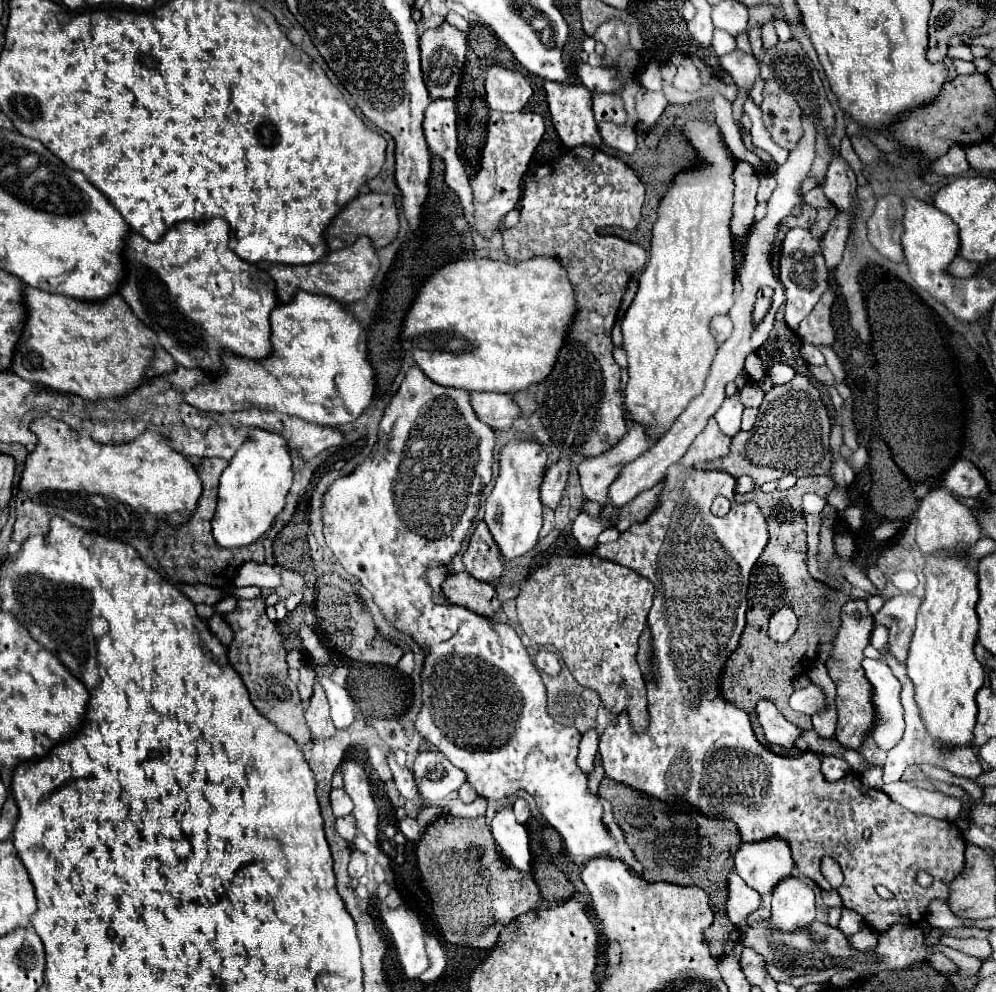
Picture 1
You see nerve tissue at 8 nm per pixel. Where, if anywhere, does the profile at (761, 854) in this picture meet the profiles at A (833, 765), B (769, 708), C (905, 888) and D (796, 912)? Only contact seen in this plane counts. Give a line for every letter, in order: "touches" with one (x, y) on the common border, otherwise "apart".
A: apart
B: apart
C: touches (775, 838)
D: touches (780, 882)

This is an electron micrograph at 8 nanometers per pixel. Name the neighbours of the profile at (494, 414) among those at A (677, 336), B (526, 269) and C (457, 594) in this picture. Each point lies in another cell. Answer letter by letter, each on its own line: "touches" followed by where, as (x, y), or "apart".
A: apart
B: touches (491, 391)
C: apart

